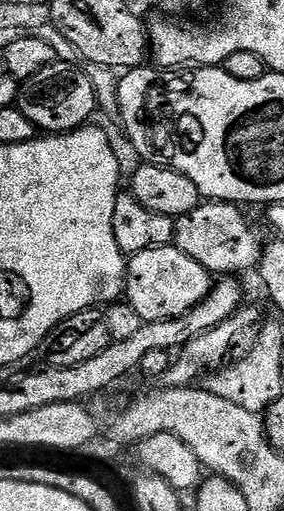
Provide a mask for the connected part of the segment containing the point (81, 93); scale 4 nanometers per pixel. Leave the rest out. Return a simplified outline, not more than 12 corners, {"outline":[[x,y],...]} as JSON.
{"outline":[[60,61],[22,80],[17,106],[43,133],[92,122],[95,90]]}

